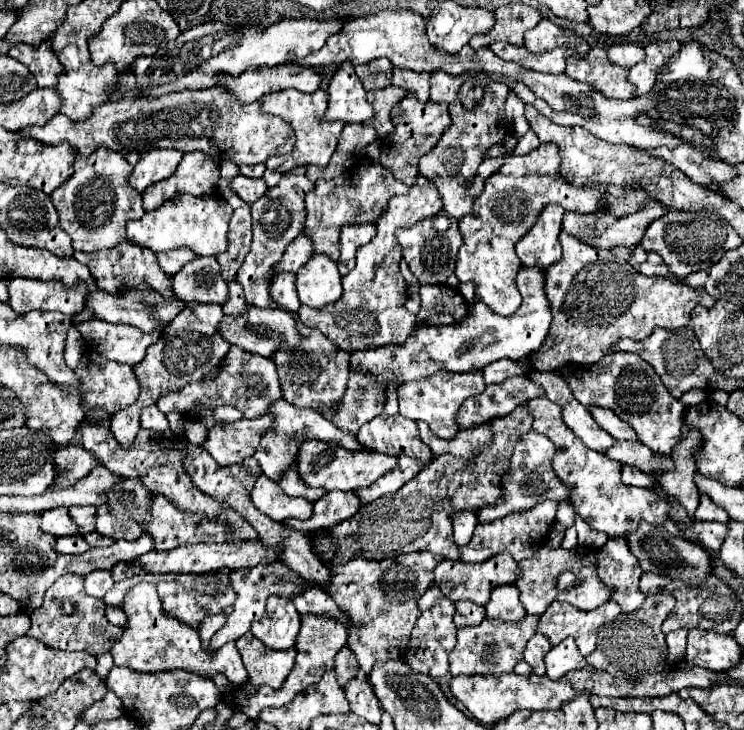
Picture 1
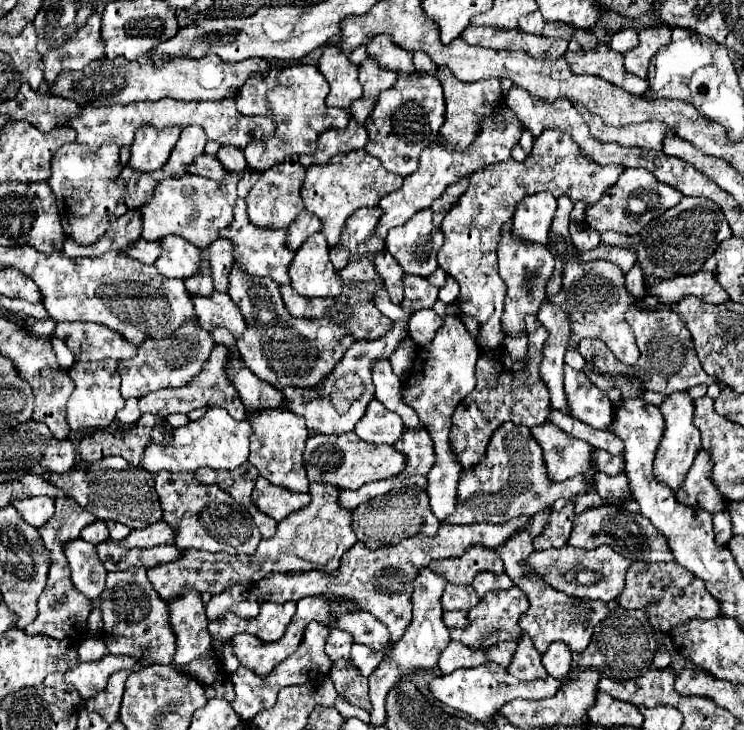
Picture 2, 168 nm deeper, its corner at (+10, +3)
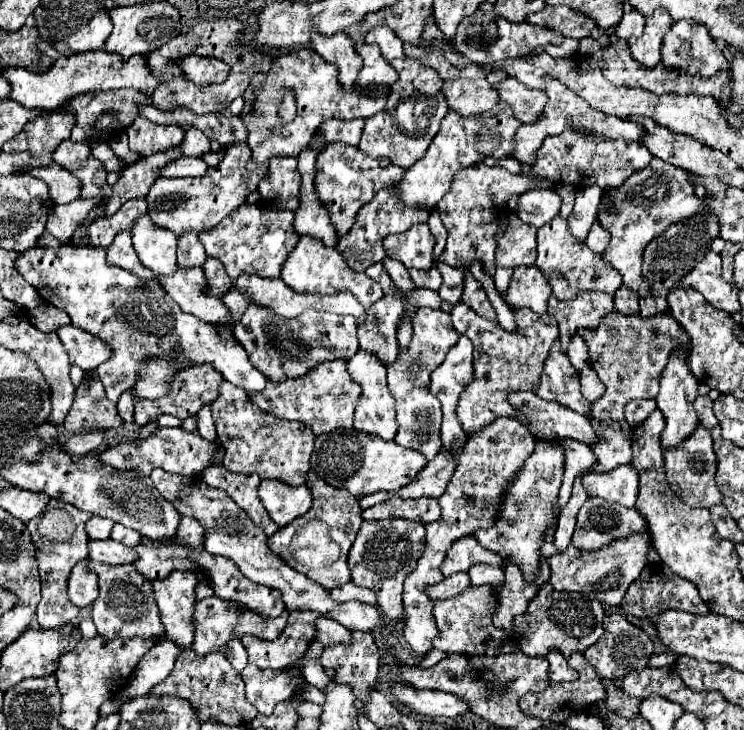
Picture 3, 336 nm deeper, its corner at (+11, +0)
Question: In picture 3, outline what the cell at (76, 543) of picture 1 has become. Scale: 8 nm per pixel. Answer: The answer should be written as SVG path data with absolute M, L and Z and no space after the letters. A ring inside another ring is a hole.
M88 560L78 562L78 566L74 566L68 578L68 596L78 608L86 608L98 598L96 574L88 572Z

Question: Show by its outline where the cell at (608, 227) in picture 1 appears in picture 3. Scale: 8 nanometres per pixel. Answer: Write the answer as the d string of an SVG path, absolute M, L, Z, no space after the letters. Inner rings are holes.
M652 158L648 168L638 170L626 180L626 192L622 188L610 190L610 198L618 208L618 214L598 214L600 224L610 232L610 244L602 254L604 262L622 274L622 286L638 292L640 298L648 298L650 284L642 276L644 248L656 240L668 226L684 222L698 214L708 214L708 206L694 192L690 172L672 166L660 158Z

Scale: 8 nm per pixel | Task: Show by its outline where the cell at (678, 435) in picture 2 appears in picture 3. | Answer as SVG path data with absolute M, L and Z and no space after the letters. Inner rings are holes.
M684 348L672 350L672 354L668 358L668 364L666 364L662 376L660 376L660 392L654 398L656 404L658 404L658 410L666 418L666 428L662 432L662 448L678 446L686 438L686 434L690 434L696 428L696 422L698 422L696 410L692 406L694 398L698 396L698 378L690 372L686 356L688 356L688 352Z

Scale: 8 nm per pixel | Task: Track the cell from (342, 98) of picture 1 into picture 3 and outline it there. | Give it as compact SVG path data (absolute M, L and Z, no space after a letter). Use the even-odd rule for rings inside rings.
M312 32L310 40L312 50L324 56L324 60L332 62L340 70L340 84L352 86L356 82L356 76L362 66L360 54L354 50L354 42L346 32L336 32L332 36L324 36L320 32Z

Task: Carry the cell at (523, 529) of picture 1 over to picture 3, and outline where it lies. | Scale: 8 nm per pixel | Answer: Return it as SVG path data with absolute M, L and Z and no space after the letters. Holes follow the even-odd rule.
M392 518L392 520L366 520L356 536L356 542L350 548L348 566L352 570L352 582L356 586L364 586L376 592L378 608L384 618L402 622L404 606L402 606L402 582L412 572L412 562L416 554L422 554L424 546L424 528L420 522Z

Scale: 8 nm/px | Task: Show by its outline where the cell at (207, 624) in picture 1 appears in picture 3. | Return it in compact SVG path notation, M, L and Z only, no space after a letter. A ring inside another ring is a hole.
M174 570L166 578L152 580L166 638L170 638L180 650L190 648L194 636L192 614L196 602L196 584L198 574L194 570Z

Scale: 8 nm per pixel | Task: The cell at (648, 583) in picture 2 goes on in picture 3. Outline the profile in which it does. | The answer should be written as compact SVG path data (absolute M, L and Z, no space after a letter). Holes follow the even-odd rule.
M662 562L658 564L648 564L640 578L636 582L632 582L632 586L628 586L626 590L626 596L620 604L620 608L624 612L630 612L634 616L640 616L640 618L650 618L654 612L660 612L660 610L684 610L684 612L692 612L692 614L708 614L708 606L706 602L700 598L696 586L684 578L678 578L676 574L672 574L672 570L668 570L668 566L664 566Z

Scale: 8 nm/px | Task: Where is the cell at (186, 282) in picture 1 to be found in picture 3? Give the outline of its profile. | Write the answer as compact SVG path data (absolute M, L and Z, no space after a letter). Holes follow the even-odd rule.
M148 214L132 222L132 244L140 262L154 272L154 276L168 276L176 272L176 234L158 228Z

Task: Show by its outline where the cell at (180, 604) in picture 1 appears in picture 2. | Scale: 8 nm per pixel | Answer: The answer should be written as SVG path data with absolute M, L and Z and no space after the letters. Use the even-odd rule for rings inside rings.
M311 483L309 493L313 493L313 501L307 507L285 517L279 523L275 537L263 539L255 555L251 557L185 549L185 559L179 559L177 563L165 563L165 567L147 569L147 577L153 589L161 595L161 599L165 599L165 603L171 603L173 599L179 599L185 593L185 587L217 595L231 585L243 581L257 581L277 571L335 571L339 567L341 555L355 543L355 535L351 529L351 511L337 507L337 491L337 487L329 487L325 483Z

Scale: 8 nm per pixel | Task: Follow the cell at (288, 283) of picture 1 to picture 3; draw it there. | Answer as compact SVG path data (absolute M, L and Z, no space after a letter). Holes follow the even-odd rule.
M244 204L236 214L230 214L220 222L220 226L212 230L204 230L198 234L204 250L208 256L218 258L228 276L234 280L240 274L256 274L262 278L280 278L280 266L284 264L286 256L294 250L300 236L296 234L294 226L294 212L288 210L272 210L268 206Z

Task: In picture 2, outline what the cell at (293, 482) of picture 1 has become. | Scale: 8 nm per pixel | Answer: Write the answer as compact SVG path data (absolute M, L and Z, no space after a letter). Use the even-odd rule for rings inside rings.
M261 411L257 419L249 419L253 427L251 433L251 453L249 453L249 463L253 463L259 471L261 477L265 477L269 483L285 487L293 493L307 493L309 491L309 481L305 475L303 467L303 449L305 449L305 439L307 439L307 427L305 419L301 419L295 413L289 411Z

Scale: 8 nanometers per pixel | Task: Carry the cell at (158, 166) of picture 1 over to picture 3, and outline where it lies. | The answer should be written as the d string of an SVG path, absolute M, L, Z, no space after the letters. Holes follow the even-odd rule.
M138 116L134 120L134 124L126 130L126 134L130 138L130 150L142 154L144 158L152 156L156 152L174 148L184 138L182 126L178 126L178 124L160 126L160 124L154 124L142 116Z

